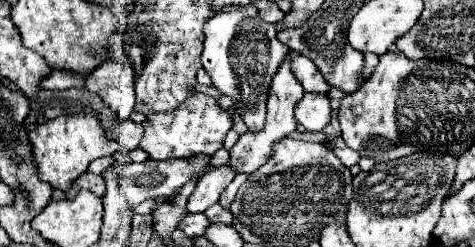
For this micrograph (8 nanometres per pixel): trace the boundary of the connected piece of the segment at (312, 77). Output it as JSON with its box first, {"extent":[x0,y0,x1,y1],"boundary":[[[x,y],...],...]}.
{"extent":[291,56,331,94],"boundary":[[[295,56],[293,62],[291,62],[291,70],[307,92],[317,92],[317,94],[327,94],[329,92],[331,86],[323,80],[321,72],[317,70],[317,66],[309,58]]]}

